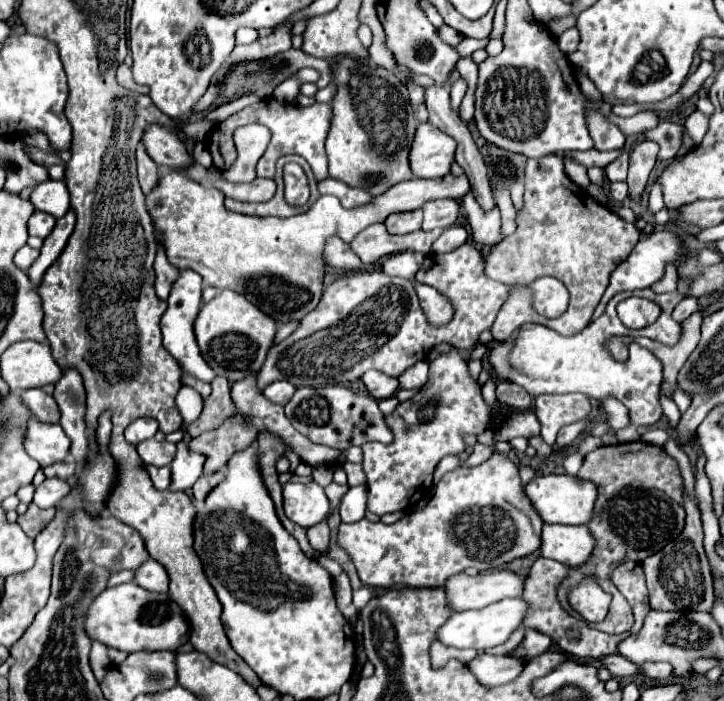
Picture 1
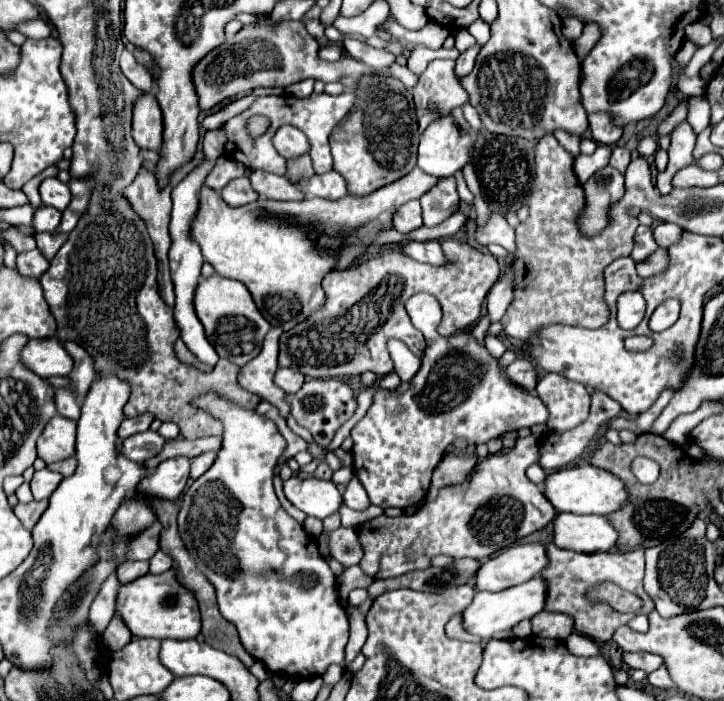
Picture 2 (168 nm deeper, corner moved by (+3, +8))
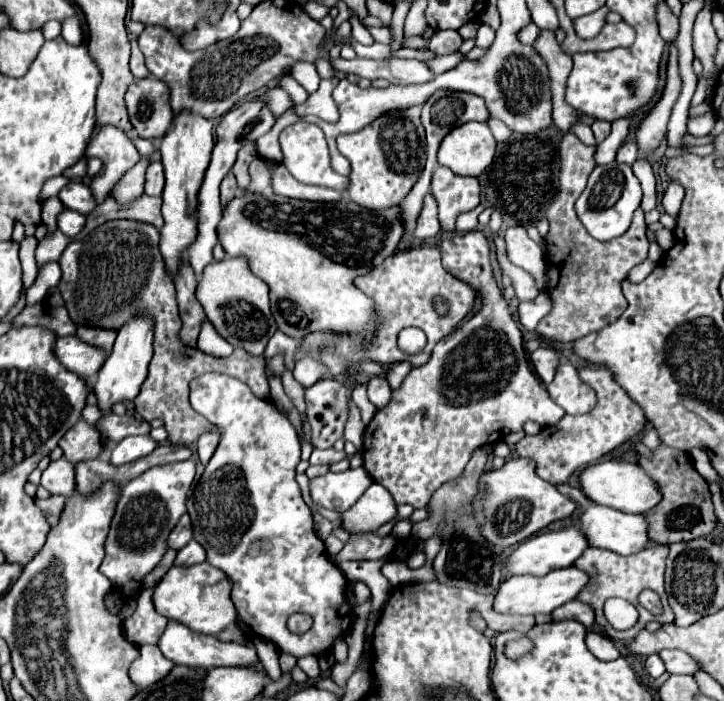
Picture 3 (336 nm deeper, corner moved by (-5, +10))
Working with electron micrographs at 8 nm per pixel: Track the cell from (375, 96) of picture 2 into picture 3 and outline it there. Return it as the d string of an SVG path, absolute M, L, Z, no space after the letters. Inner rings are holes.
M420 109L392 111L390 115L384 115L382 119L364 127L362 131L340 135L338 151L352 165L352 171L348 175L346 195L354 203L372 211L400 205L400 201L408 195L408 191L418 181L424 169L426 137L424 137L424 127L420 123Z

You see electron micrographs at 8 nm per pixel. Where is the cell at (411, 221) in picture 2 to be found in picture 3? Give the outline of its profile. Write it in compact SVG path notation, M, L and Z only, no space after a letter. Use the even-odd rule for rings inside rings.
M428 193L428 197L424 199L424 213L420 213L420 221L416 227L414 237L418 239L430 239L436 237L442 231L440 221L438 221L438 205L432 193Z

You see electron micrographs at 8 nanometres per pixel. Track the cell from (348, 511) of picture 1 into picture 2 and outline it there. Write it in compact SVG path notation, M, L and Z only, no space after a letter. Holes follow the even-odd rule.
M356 477L348 483L348 487L344 491L344 505L348 505L350 509L356 509L356 511L362 511L370 505L366 491L364 491L362 483Z

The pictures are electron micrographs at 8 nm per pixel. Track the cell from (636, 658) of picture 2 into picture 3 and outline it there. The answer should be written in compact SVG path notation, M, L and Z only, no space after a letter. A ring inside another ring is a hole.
M660 651L660 657L664 659L666 663L666 671L668 673L680 673L680 675L694 675L696 671L702 669L702 665L688 653L682 653L682 651Z

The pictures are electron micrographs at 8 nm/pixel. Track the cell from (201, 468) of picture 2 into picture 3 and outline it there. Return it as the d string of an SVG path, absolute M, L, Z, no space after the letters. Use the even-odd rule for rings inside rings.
M204 431L200 437L198 437L198 457L202 461L202 465L206 465L212 457L212 453L216 451L216 445L218 445L218 433L216 431Z

